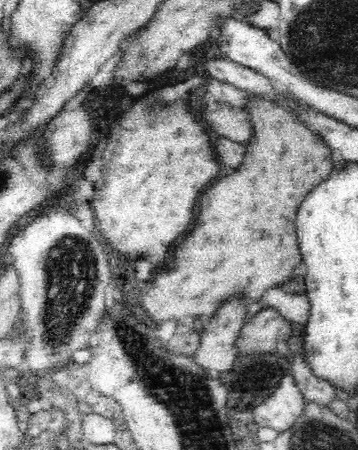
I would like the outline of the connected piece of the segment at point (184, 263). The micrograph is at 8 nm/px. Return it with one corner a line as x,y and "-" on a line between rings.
274,89
277,93
275,97
244,90
245,101
241,109
246,113
252,128
256,128
250,140
244,144
246,156
234,172
218,178
200,196
200,222
196,222
190,236
176,246
174,268
156,276
156,298
144,298
144,308
150,316
166,320
170,316
180,318
184,314
194,314
207,319
220,306
220,302
236,292
245,292
251,300
256,300
268,288
288,282
294,277
295,266
303,262
296,230
297,212
306,193
334,167
333,148
326,143
326,137
302,119
303,102
286,90

